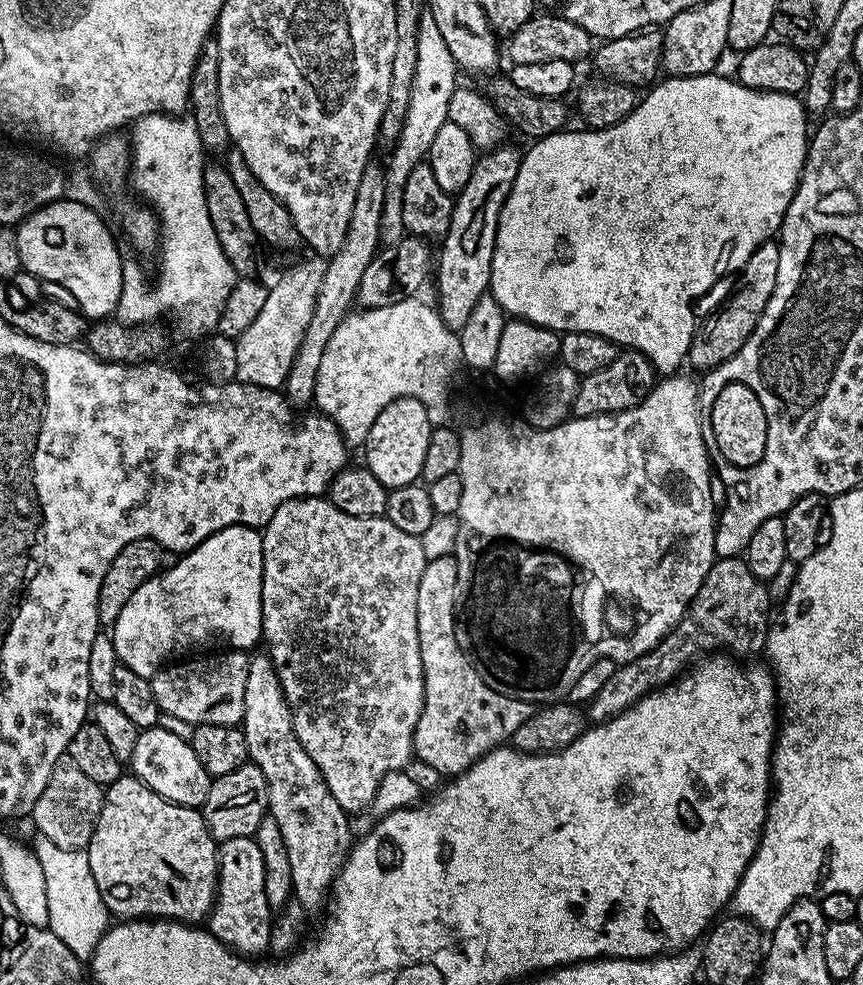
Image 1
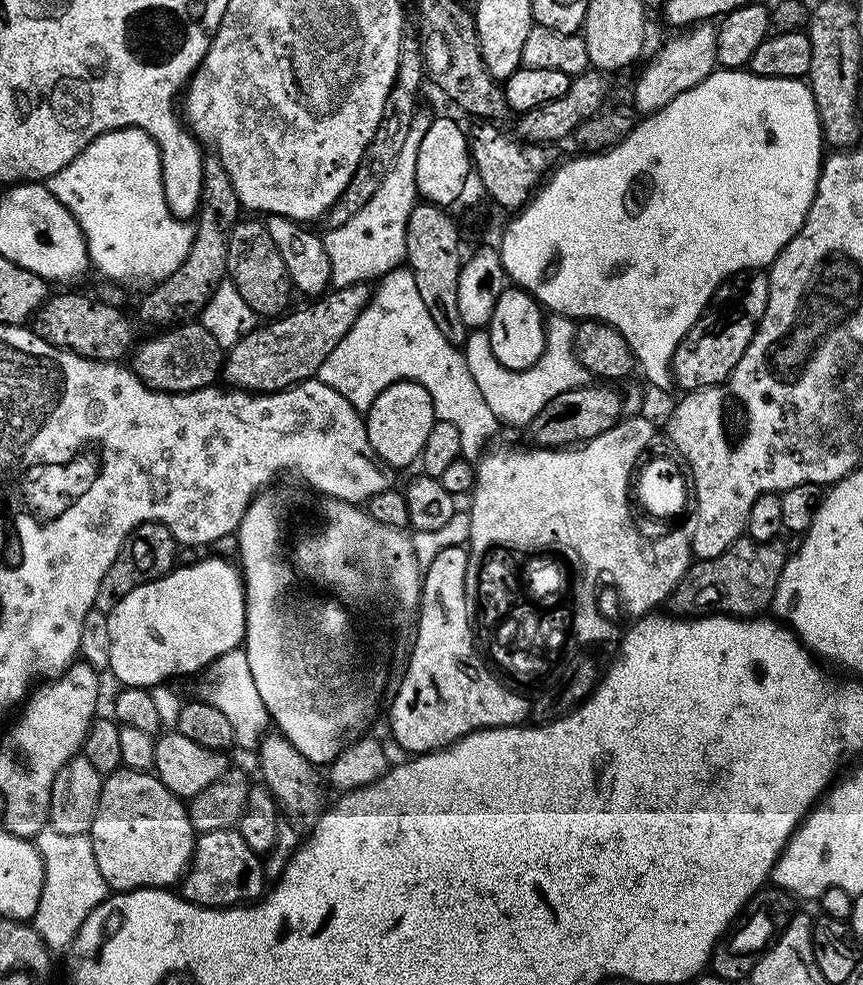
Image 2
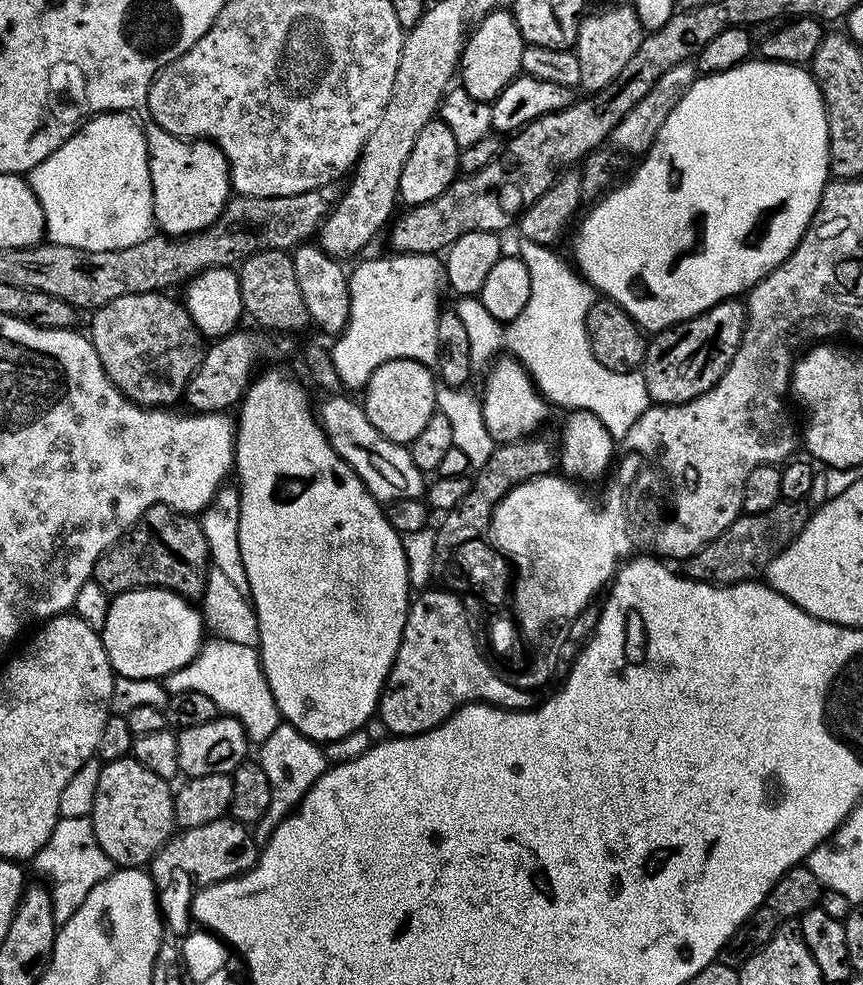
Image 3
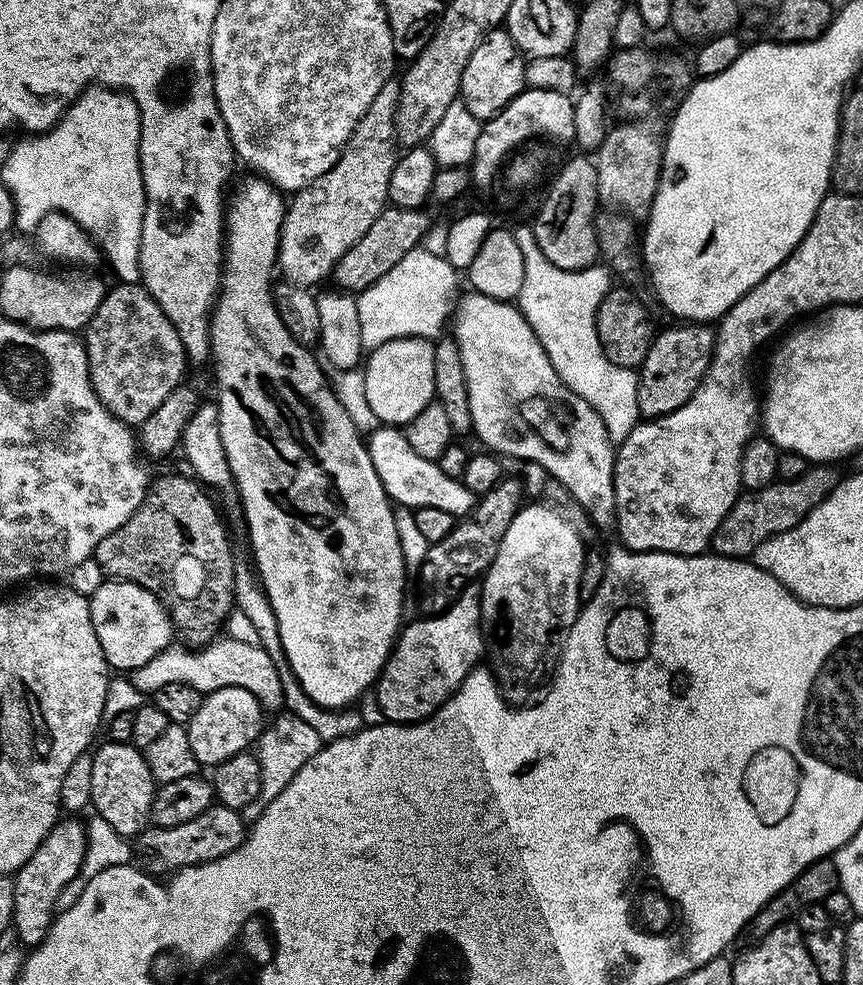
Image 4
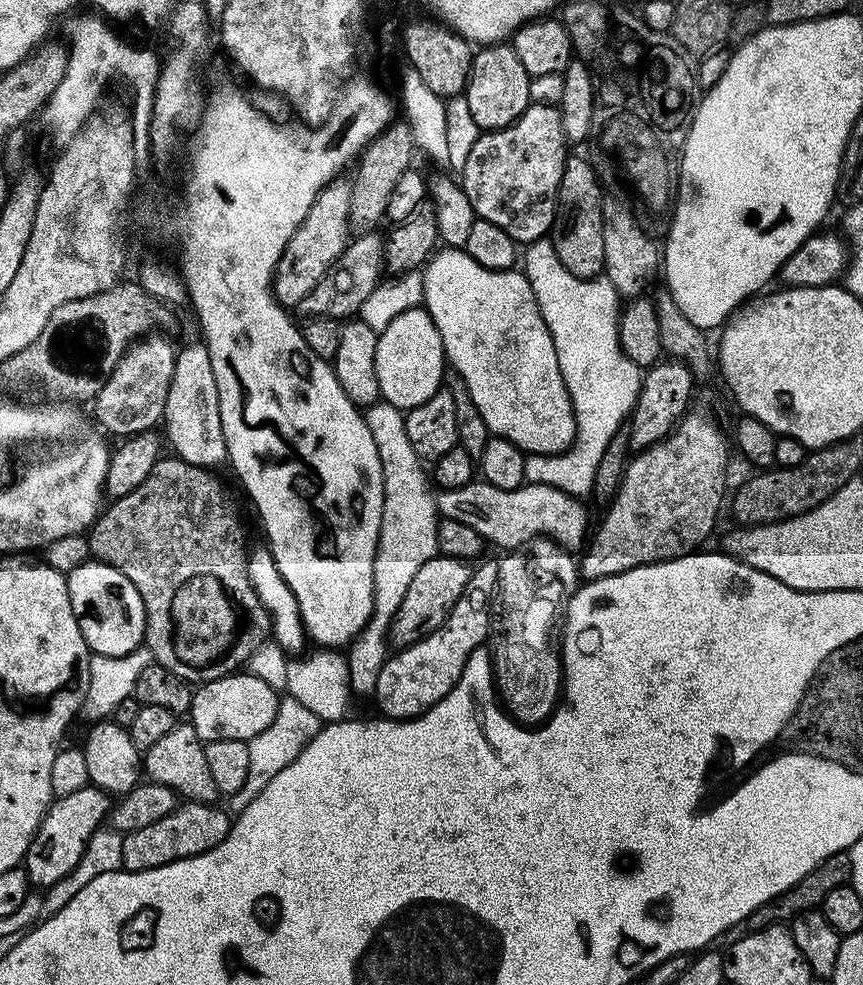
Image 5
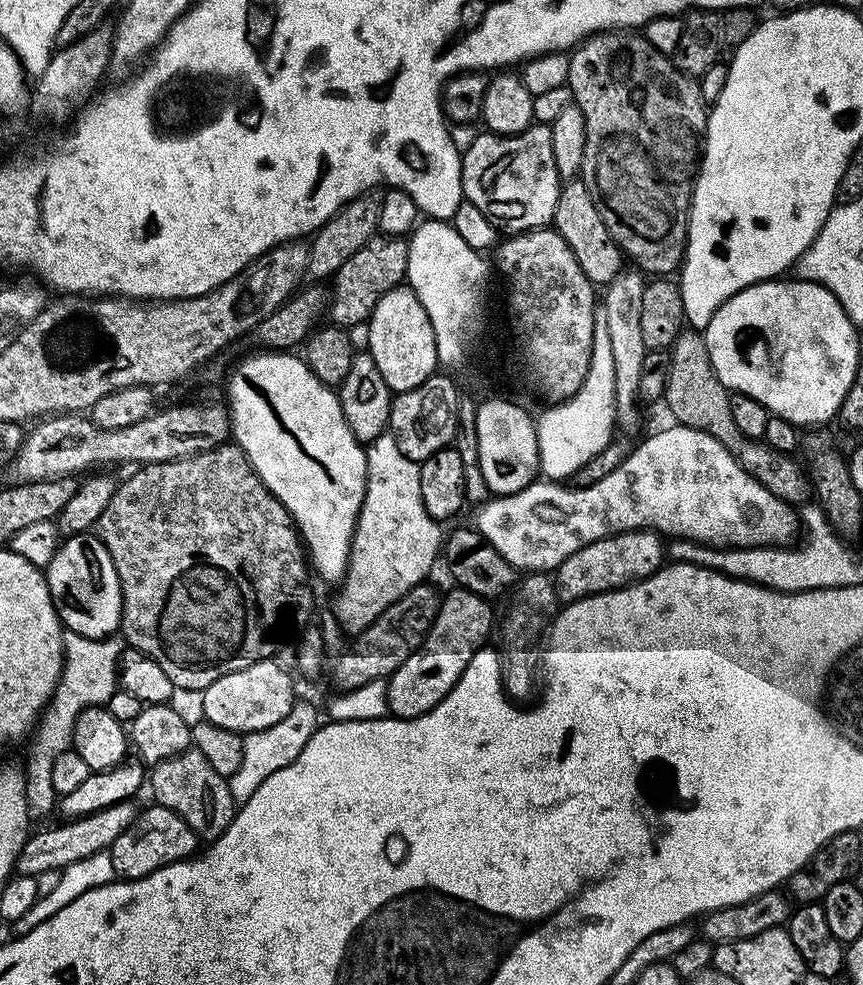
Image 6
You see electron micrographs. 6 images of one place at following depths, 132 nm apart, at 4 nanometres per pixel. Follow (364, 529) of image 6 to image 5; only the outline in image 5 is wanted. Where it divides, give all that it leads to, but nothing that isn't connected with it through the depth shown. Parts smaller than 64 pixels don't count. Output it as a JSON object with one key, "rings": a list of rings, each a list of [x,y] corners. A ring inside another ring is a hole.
{"rings":[[[382,398],[375,404],[367,405],[363,413],[382,462],[384,505],[374,558],[374,610],[368,627],[357,634],[347,649],[346,659],[353,693],[357,697],[372,698],[376,695],[378,674],[382,674],[382,666],[390,655],[392,620],[402,606],[402,598],[406,598],[406,589],[410,587],[414,574],[418,574],[418,570],[422,570],[422,566],[437,555],[438,513],[429,477],[420,469],[422,461],[410,446],[410,438],[406,438],[405,413]]]}

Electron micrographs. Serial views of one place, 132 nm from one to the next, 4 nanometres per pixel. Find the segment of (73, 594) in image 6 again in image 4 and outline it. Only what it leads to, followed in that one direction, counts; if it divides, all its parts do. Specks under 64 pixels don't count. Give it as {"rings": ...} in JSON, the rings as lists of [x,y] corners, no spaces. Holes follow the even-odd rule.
{"rings":[[[105,579],[104,584],[98,586],[98,590],[94,590],[88,605],[90,618],[94,622],[94,634],[98,634],[98,642],[102,646],[104,656],[108,659],[109,669],[131,670],[138,666],[146,666],[146,662],[150,662],[154,654],[158,654],[163,648],[173,643],[174,629],[168,613],[164,611],[164,605],[153,592],[146,591],[142,586],[132,584],[128,580]]]}

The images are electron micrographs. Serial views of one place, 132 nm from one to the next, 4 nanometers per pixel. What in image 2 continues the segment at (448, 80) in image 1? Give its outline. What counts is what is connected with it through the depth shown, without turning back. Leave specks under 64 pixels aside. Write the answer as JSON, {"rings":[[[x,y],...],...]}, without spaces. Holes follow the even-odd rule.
{"rings":[[[417,111],[412,120],[410,130],[406,134],[406,143],[402,146],[398,158],[394,158],[394,166],[386,174],[382,186],[374,190],[374,198],[350,218],[350,222],[342,222],[342,226],[327,229],[323,233],[324,249],[330,262],[333,289],[350,288],[354,284],[367,285],[368,280],[379,281],[388,272],[401,267],[407,261],[406,226],[414,206],[418,203],[416,190],[416,162],[418,146],[422,137],[430,128],[433,113]]]}

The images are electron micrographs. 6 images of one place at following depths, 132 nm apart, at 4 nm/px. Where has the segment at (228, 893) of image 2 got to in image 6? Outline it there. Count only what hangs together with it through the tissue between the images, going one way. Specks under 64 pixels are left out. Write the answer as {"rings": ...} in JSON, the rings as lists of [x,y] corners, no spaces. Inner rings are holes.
{"rings":[[[153,803],[139,813],[134,822],[114,838],[111,854],[114,858],[114,870],[117,877],[126,880],[141,880],[143,876],[154,874],[159,868],[168,864],[176,864],[179,860],[187,860],[198,845],[196,831],[174,810],[164,808],[158,803]]]}

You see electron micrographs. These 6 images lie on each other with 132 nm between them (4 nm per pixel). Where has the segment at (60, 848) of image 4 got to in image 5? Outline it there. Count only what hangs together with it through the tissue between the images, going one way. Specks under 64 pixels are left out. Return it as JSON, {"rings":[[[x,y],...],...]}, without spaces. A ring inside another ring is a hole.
{"rings":[[[91,786],[78,790],[78,794],[55,797],[22,861],[29,885],[36,887],[37,884],[40,890],[47,890],[54,882],[62,882],[62,878],[78,866],[82,854],[86,854],[86,842],[90,842],[92,835],[109,819],[113,807],[114,800],[109,793]]]}

